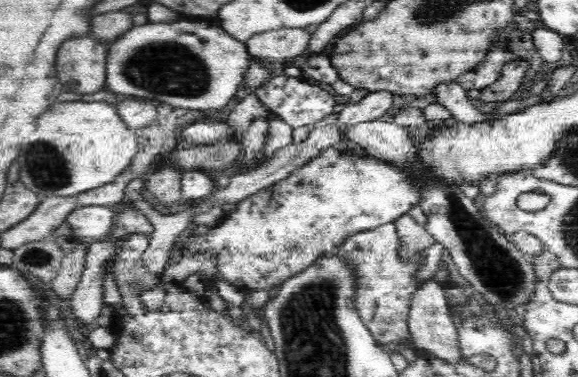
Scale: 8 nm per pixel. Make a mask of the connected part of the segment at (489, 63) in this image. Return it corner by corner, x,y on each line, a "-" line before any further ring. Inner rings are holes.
494,43
487,49
487,54
479,64
458,76
458,84
466,91
470,89
482,91
497,82
509,62
521,59
512,53
512,50
506,51
506,49
508,47
500,47
498,43

